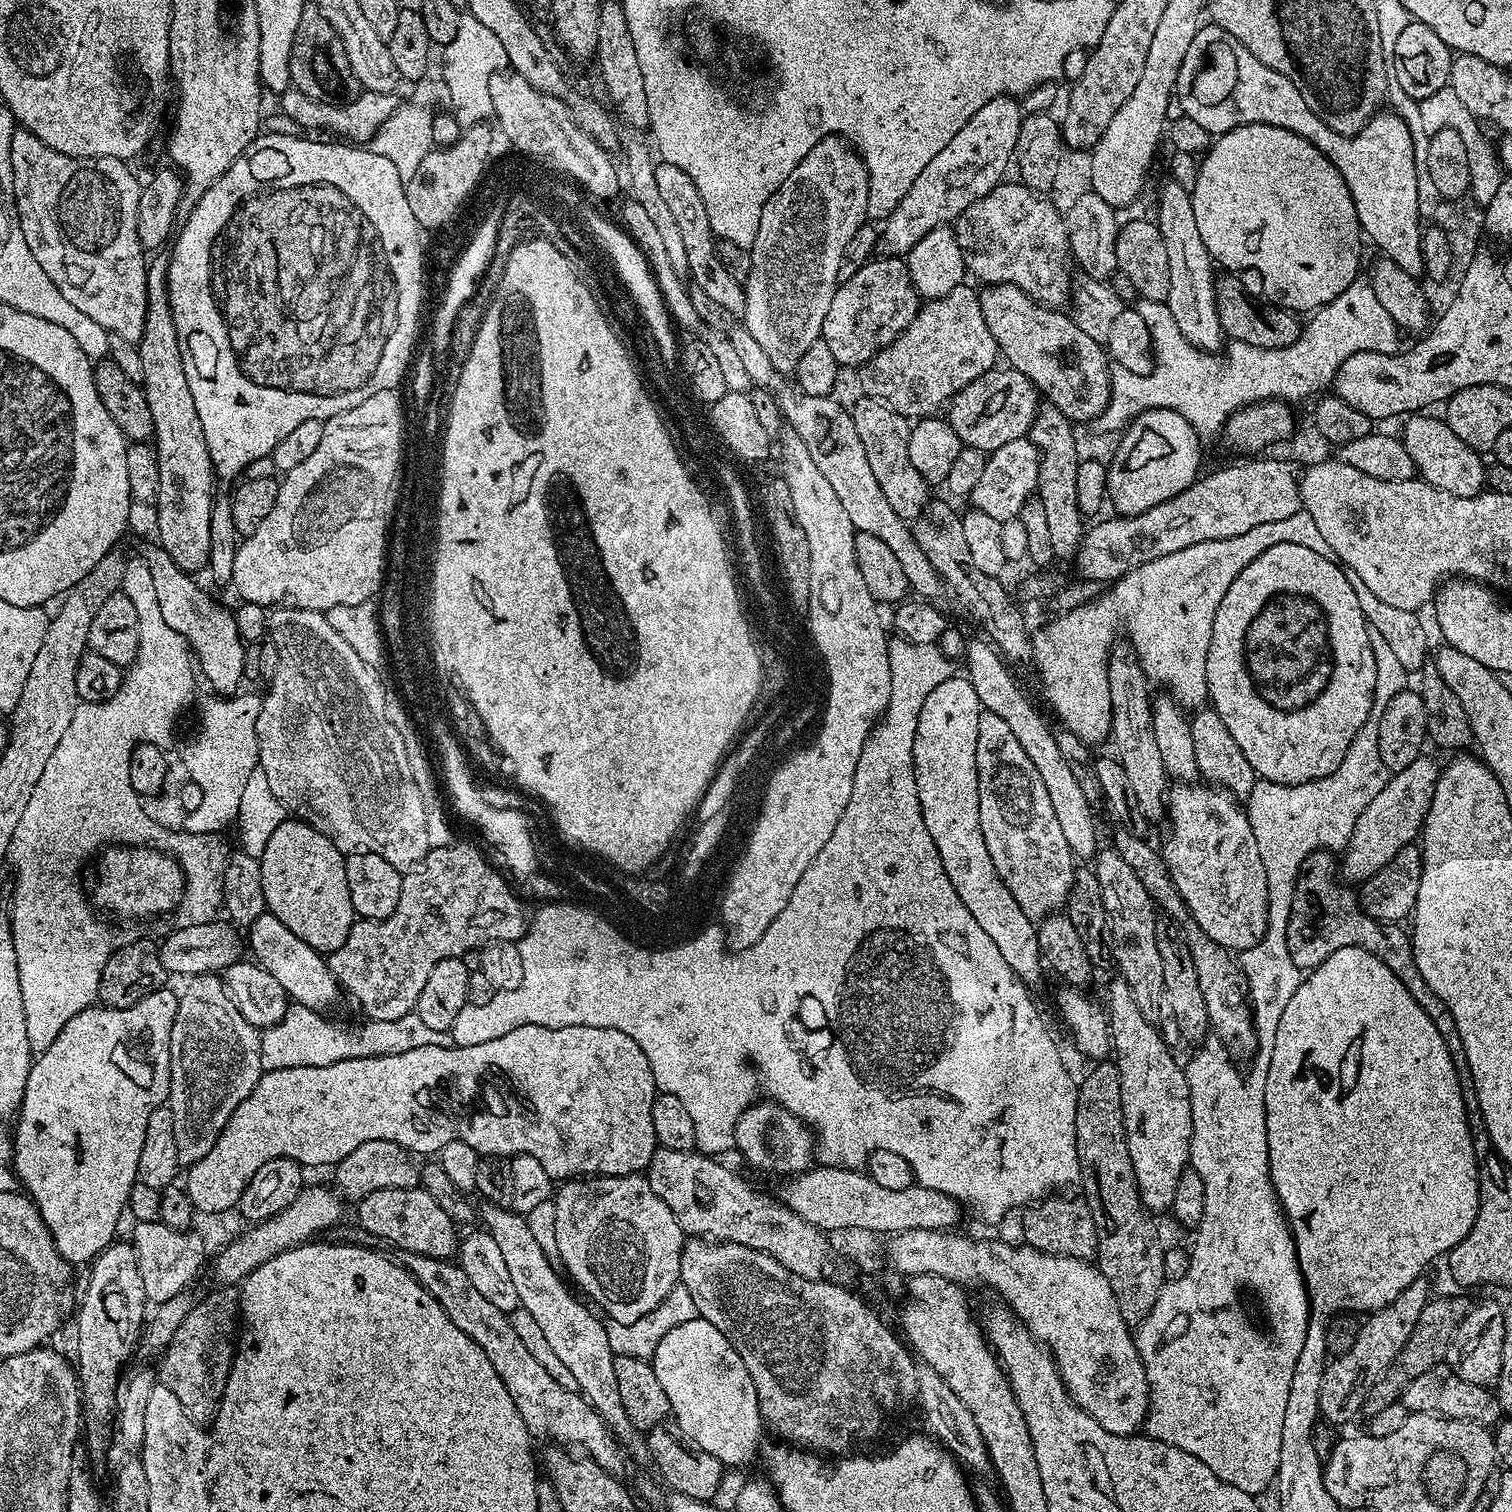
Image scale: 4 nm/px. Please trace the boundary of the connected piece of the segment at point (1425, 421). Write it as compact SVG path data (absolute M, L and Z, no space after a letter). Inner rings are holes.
M1424 414L1409 417L1403 425L1402 441L1413 458L1417 473L1428 484L1459 496L1479 496L1485 491L1481 453L1466 446L1466 442L1462 442L1443 419L1429 418Z

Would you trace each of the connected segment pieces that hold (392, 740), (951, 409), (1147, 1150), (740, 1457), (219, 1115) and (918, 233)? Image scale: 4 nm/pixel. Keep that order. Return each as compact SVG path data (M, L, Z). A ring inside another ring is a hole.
M295 606L273 607L267 617L267 631L270 633L271 643L283 646L280 648L280 664L269 683L276 684L269 686L268 693L263 693L256 727L260 746L258 766L270 781L270 790L274 790L275 797L284 803L285 809L293 817L303 820L306 824L312 824L322 834L329 836L340 852L382 854L382 858L386 858L390 866L401 870L412 870L423 865L430 851L430 838L426 838L426 806L422 806L422 794L418 790L418 782L414 782L414 774L410 770L410 758L406 758L406 742L402 742L402 734L398 734L394 722L390 722L386 714L386 689L376 677L377 669L362 658L358 658L358 654L354 654L353 648L346 643L346 638L342 638L342 634L338 634L338 630L330 626L327 615L323 612Z
M998 366L983 372L949 397L946 419L961 445L991 452L1027 435L1038 407L1036 396L1038 392L1032 380L1011 366Z
M1115 978L1108 986L1106 1015L1110 1044L1117 1056L1116 1069L1120 1071L1126 1142L1140 1200L1147 1211L1166 1212L1171 1209L1178 1182L1190 1162L1192 1111L1188 1073L1172 1057L1173 1049L1163 1040L1159 1027L1143 1016L1127 982Z
M699 1318L682 1322L682 1326L674 1326L674 1330L662 1338L650 1363L658 1374L658 1380L662 1382L662 1390L666 1390L671 1415L699 1448L706 1450L706 1454L714 1454L714 1458L718 1458L729 1469L740 1468L755 1458L760 1448L760 1439L764 1436L766 1421L760 1414L760 1398L752 1374L722 1330Z
M216 974L191 977L184 989L179 989L174 1026L170 1030L170 1090L166 1107L172 1112L176 1141L180 1147L180 1163L191 1166L200 1160L208 1147L224 1129L237 1105L251 1095L262 1075L260 1066L261 1029L240 1013L240 1008L228 997Z
M997 96L982 106L981 110L976 111L970 121L966 122L957 134L954 134L950 142L930 160L929 165L918 174L917 178L914 178L914 183L906 192L906 197L902 198L902 202L888 217L885 217L877 243L879 253L885 256L906 256L922 237L939 229L943 225L942 222L953 221L966 206L996 188L996 185L1001 183L1002 174L1007 166L1009 168L1015 155L1021 119L1022 110L1019 103L1013 97L1008 96Z

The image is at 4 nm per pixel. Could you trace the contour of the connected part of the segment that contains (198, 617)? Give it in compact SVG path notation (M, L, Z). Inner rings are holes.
M146 540L142 541L138 546L140 552L138 552L139 559L143 560L143 562L146 564L147 568L150 570L150 578L153 579L154 583L154 592L155 597L158 598L158 604L159 604L159 610L162 613L162 620L166 622L166 626L169 626L171 629L176 629L178 633L182 634L185 639L188 641L189 645L191 646L191 649L194 651L197 665L202 668L200 669L201 675L205 676L205 678L208 680L209 684L217 691L215 692L217 695L220 696L232 696L235 695L239 689L238 686L244 676L244 670L246 668L246 650L244 647L246 647L246 642L243 638L243 636L240 633L240 627L237 624L235 613L233 612L233 609L230 607L229 609L226 608L224 605L216 602L210 595L206 594L193 580L195 580L189 573L186 573L181 570L178 565L173 562L173 559L170 558L170 554L166 552L166 550L161 547L161 545L157 542L152 540L152 542L148 542Z

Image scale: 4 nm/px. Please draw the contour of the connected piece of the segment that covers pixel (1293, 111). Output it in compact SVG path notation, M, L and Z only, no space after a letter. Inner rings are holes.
M1205 23L1199 30L1198 34L1194 34L1194 42L1190 42L1190 50L1186 50L1186 58L1180 67L1180 78L1178 81L1178 104L1182 107L1183 115L1194 118L1194 122L1198 122L1200 126L1205 128L1209 134L1223 134L1239 128L1241 124L1269 124L1270 126L1278 126L1282 130L1290 130L1294 134L1298 134L1302 138L1306 138L1306 142L1310 142L1325 158L1330 161L1338 170L1338 174L1342 174L1342 178L1346 182L1346 186L1350 190L1350 198L1354 198L1354 210L1358 214L1358 222L1360 223L1361 233L1365 237L1368 236L1374 243L1380 246L1380 252L1390 257L1394 262L1398 262L1398 266L1402 266L1402 270L1406 270L1406 274L1417 278L1425 275L1424 248L1421 240L1422 223L1420 224L1420 176L1422 180L1422 172L1416 169L1416 144L1412 141L1412 132L1408 129L1408 124L1396 112L1379 112L1377 111L1370 117L1367 124L1363 128L1353 131L1352 136L1339 136L1334 129L1328 128L1328 124L1311 108L1309 97L1297 86L1290 78L1286 78L1286 74L1278 74L1278 70L1270 70L1270 66L1262 66L1262 62L1258 62L1258 58L1254 58L1254 54L1250 54L1250 50L1246 50L1246 46L1242 46L1242 42L1238 42L1238 38L1234 38L1230 34L1226 34L1226 30L1222 30L1217 24Z

